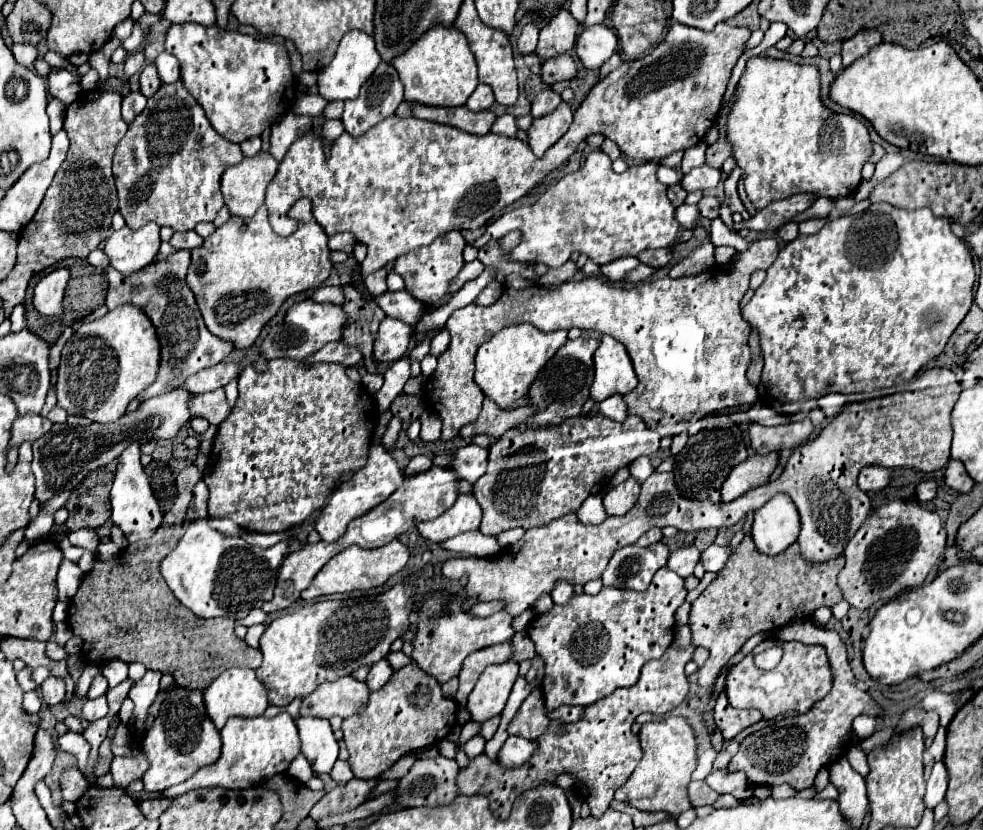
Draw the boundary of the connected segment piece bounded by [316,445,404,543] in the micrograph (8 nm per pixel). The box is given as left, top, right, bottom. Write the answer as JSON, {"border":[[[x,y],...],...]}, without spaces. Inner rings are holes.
{"border":[[[372,445],[368,463],[360,471],[356,471],[348,481],[342,481],[336,487],[336,491],[330,495],[330,501],[324,505],[324,511],[318,515],[316,531],[320,533],[322,541],[328,541],[328,543],[336,541],[346,531],[348,521],[366,515],[370,509],[386,501],[398,487],[402,487],[402,483],[404,483],[404,473],[398,467],[398,463],[386,453],[382,445]]]}

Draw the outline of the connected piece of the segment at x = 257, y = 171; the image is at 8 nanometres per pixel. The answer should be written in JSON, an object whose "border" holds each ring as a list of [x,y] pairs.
{"border":[[[260,151],[254,157],[244,157],[222,175],[222,195],[232,215],[252,217],[266,199],[266,187],[278,171],[278,161]]]}

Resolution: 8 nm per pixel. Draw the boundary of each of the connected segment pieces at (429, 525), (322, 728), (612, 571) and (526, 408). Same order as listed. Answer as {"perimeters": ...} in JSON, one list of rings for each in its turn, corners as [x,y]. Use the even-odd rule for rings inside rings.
{"perimeters":[[[[462,493],[456,499],[454,507],[450,507],[446,513],[442,513],[432,521],[418,523],[416,527],[424,539],[432,543],[442,543],[460,533],[478,529],[480,519],[482,519],[482,507],[476,501],[476,497],[472,493]]],[[[300,717],[296,719],[302,753],[312,763],[316,773],[330,773],[338,759],[338,741],[334,739],[332,725],[328,719],[320,717]]],[[[654,543],[650,547],[628,545],[618,549],[606,571],[602,573],[604,587],[626,587],[634,591],[644,591],[652,581],[652,575],[664,567],[668,561],[668,547],[664,543]]],[[[484,399],[484,407],[482,407],[482,413],[480,413],[480,419],[476,421],[476,425],[464,427],[464,431],[460,431],[460,435],[464,439],[470,439],[470,435],[476,435],[476,433],[500,437],[508,427],[522,423],[524,419],[530,419],[532,415],[534,415],[534,407],[530,407],[530,405],[522,405],[514,411],[502,411],[492,401]]]]}

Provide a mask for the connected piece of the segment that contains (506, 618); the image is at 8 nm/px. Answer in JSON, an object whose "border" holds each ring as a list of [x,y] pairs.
{"border":[[[447,590],[428,592],[418,609],[418,616],[418,635],[412,641],[414,661],[422,671],[434,675],[438,683],[446,683],[456,677],[468,653],[494,643],[506,643],[516,633],[512,627],[512,617],[506,611],[498,611],[486,619],[476,619],[462,609],[459,597]]]}

